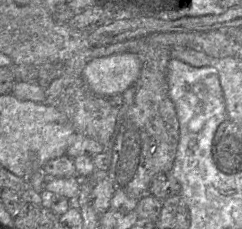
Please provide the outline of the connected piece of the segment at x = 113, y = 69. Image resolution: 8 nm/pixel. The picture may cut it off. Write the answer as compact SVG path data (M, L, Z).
M121 53L91 60L81 76L95 95L110 97L134 85L140 71L141 59L137 53Z

